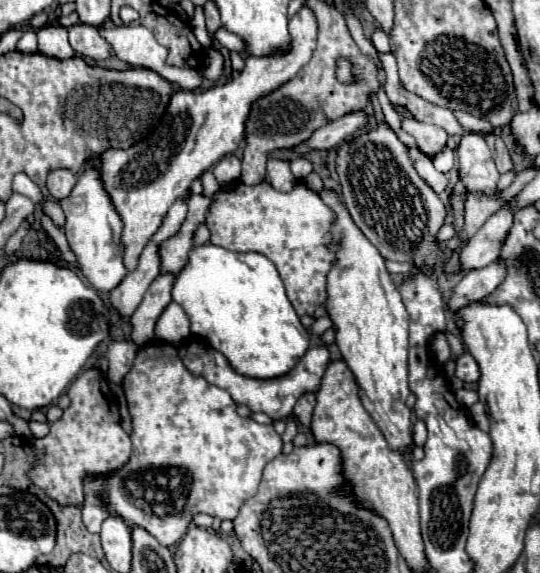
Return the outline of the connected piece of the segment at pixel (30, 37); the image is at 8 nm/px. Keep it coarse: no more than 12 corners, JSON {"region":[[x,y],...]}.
{"region":[[23,32],[17,50],[23,54],[37,52],[37,32]]}

